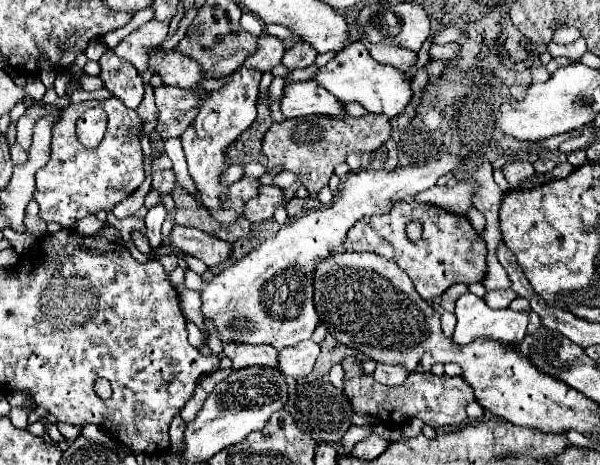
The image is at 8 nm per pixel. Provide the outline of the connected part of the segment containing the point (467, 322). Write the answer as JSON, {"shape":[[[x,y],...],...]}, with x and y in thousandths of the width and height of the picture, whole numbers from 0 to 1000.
{"shape":[[[773,630],[763,639],[760,682],[763,682],[763,695],[760,695],[760,712],[757,712],[757,733],[763,742],[780,742],[797,725],[810,725],[810,729],[830,733],[837,742],[863,742],[867,729],[873,729],[877,699],[880,699],[877,673],[853,669],[853,665],[817,665],[807,643],[800,643],[787,630]]]}

